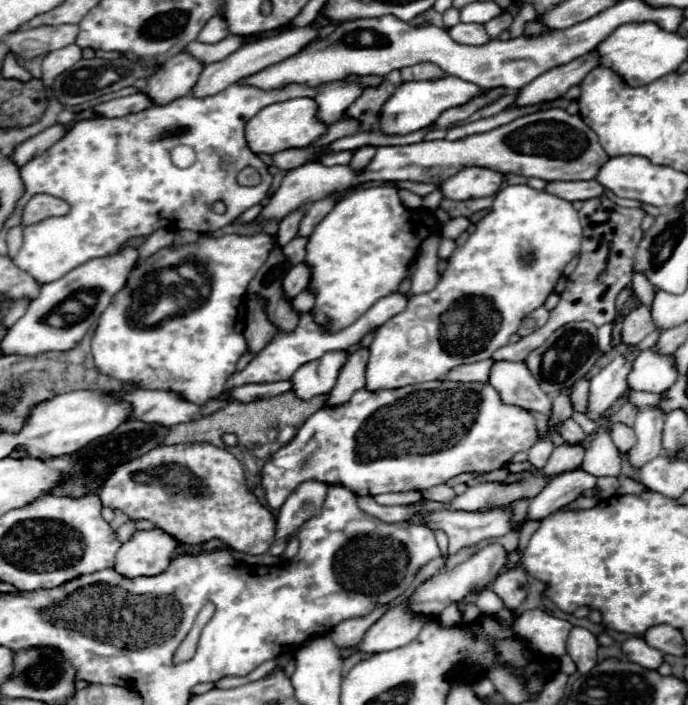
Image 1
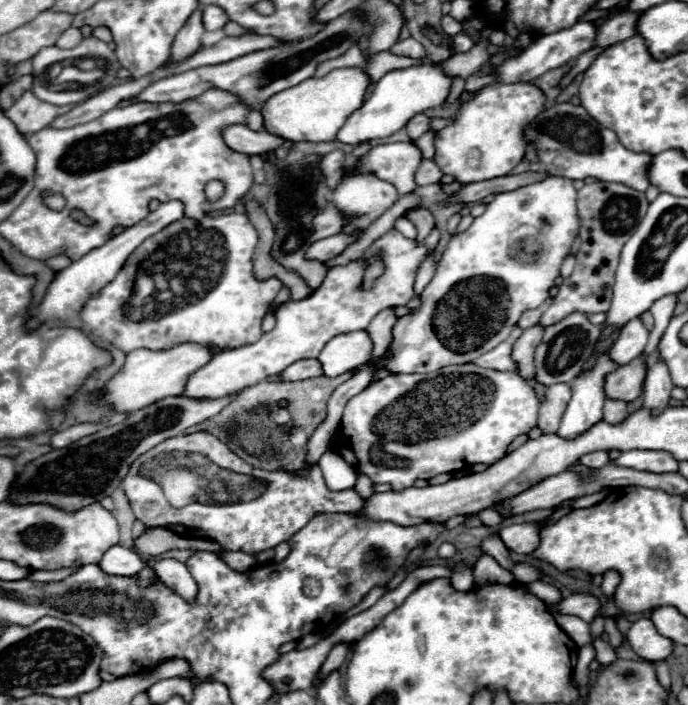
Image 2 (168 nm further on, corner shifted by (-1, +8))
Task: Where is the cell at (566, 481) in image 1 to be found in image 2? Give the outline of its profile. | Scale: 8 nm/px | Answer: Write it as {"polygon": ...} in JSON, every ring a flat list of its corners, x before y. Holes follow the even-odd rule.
{"polygon":[[594,451,594,453,584,455,578,463,580,463,580,465,586,465,586,467,590,467,590,469,600,469,600,467,604,467,608,461,610,461,610,459,608,459,608,453,606,453,606,451]]}

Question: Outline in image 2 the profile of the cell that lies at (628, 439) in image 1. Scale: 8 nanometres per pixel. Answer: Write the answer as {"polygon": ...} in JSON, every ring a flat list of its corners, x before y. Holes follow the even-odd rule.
{"polygon":[[606,399,604,401,604,421,610,425,618,425,618,421,626,421,628,417,628,409,624,401,612,401]]}

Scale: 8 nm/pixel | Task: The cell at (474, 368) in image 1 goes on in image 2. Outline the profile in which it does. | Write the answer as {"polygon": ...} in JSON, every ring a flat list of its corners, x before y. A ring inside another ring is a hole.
{"polygon":[[502,341,500,345,496,345,492,351,484,353,482,357,478,357,478,361,474,361,474,365,484,367,484,369,498,369,498,371,514,371,516,365,510,357,512,351,512,343]]}

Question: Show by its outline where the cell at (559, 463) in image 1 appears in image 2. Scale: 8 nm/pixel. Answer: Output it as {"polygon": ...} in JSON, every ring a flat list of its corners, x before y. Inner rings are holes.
{"polygon":[[598,355,598,363,584,375,578,375,572,381,572,401,566,407,562,417,558,437,578,437,578,433,586,433,592,425,602,421,604,407,604,375,614,371,616,365,608,355]]}

